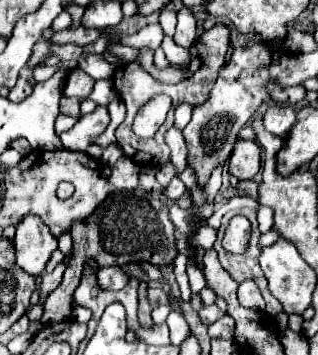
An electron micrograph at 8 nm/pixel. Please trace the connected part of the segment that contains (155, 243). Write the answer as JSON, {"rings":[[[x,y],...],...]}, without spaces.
{"rings":[[[143,188],[135,190],[115,190],[105,198],[105,204],[101,204],[93,216],[85,218],[85,222],[73,222],[73,250],[75,256],[67,264],[67,270],[63,274],[61,284],[47,296],[43,308],[45,314],[41,322],[65,322],[65,318],[71,316],[71,300],[73,292],[77,290],[77,282],[81,282],[85,272],[85,262],[93,258],[97,262],[97,268],[107,266],[121,266],[125,262],[133,260],[147,260],[151,264],[167,264],[173,262],[177,248],[175,248],[175,236],[173,236],[173,224],[167,216],[167,206],[159,198],[159,194],[149,194]]]}

